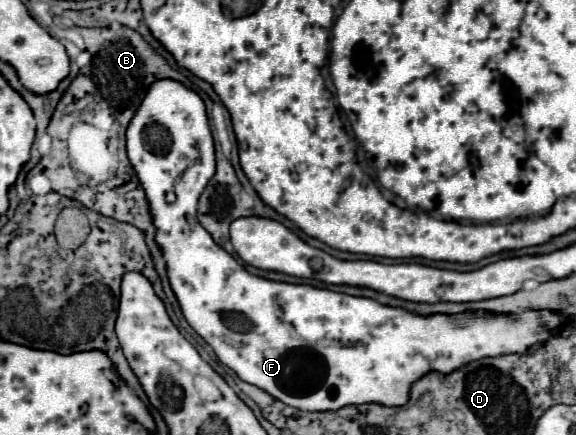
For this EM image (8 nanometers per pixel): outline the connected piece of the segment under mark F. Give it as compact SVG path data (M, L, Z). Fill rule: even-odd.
M162 78L148 88L144 102L126 130L126 150L150 202L158 228L156 242L164 252L168 280L186 322L240 380L258 386L288 406L312 412L340 410L368 402L404 406L404 402L408 402L408 386L428 374L428 370L448 374L448 370L456 370L456 366L464 366L464 362L474 362L476 358L520 354L520 350L528 350L528 346L536 346L536 342L544 342L544 338L552 334L552 330L544 330L544 326L560 326L560 318L556 318L552 310L524 310L524 314L516 314L516 318L500 318L500 314L456 314L456 318L430 314L424 318L404 308L384 306L374 298L350 296L310 284L266 280L246 272L222 246L216 246L196 218L198 198L214 176L214 140L202 98L178 80Z

